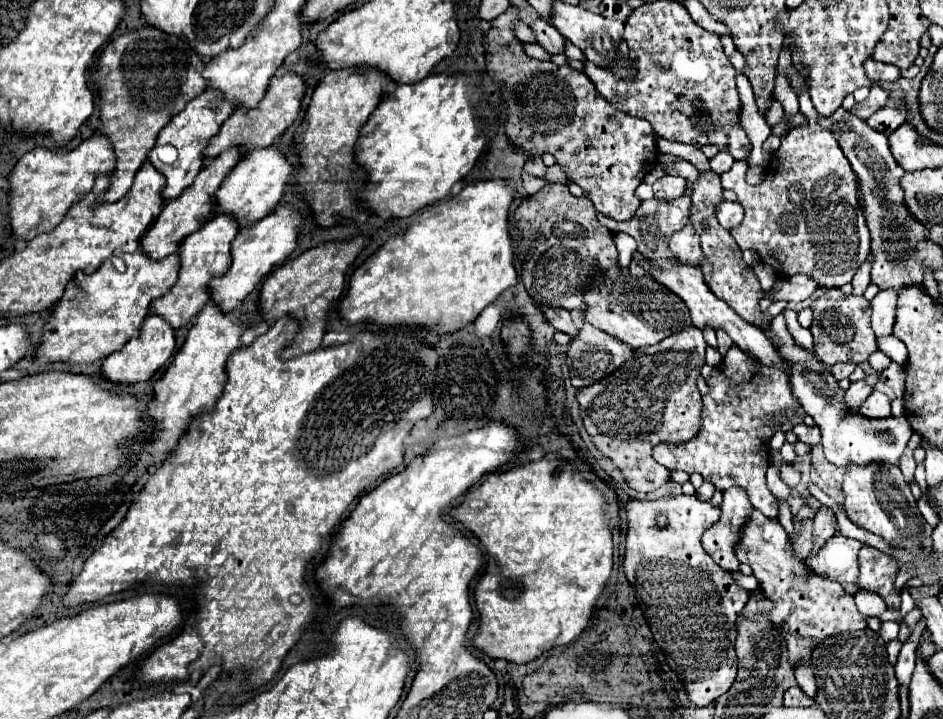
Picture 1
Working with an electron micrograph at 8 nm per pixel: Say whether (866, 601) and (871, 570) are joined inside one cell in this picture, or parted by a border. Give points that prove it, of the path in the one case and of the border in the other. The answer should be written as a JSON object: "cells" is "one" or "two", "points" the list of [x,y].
{"cells":"two","points":[[859,589],[877,593],[887,604],[887,609]]}

